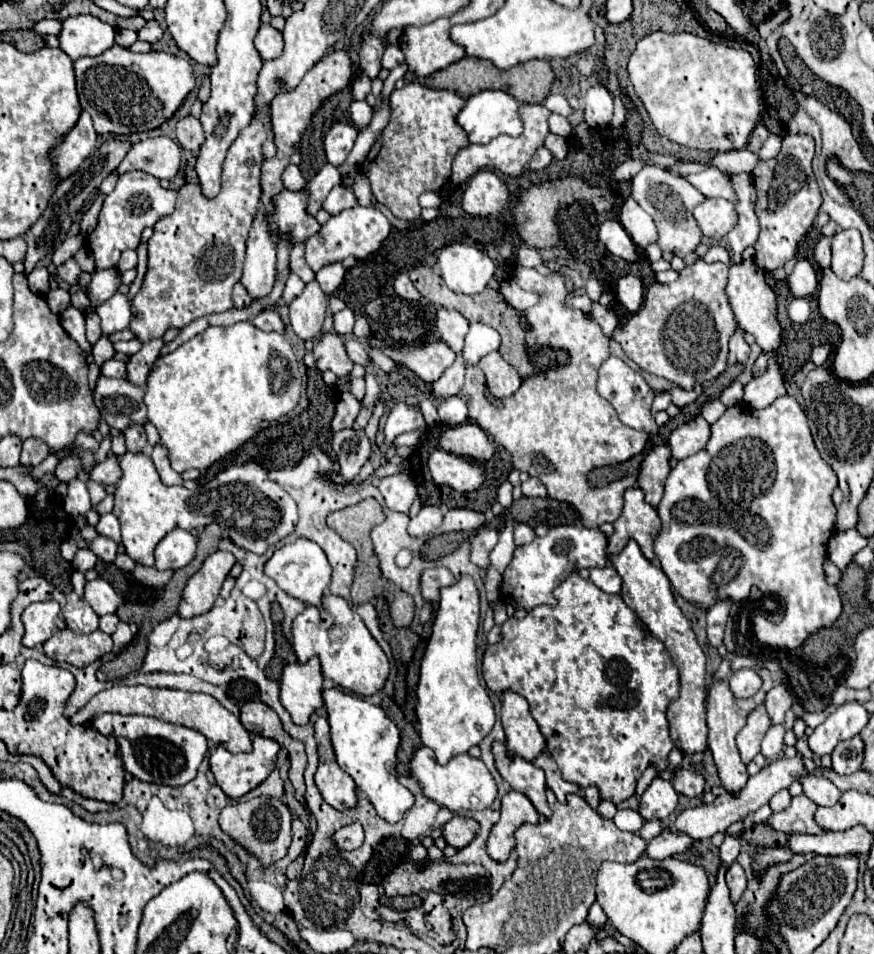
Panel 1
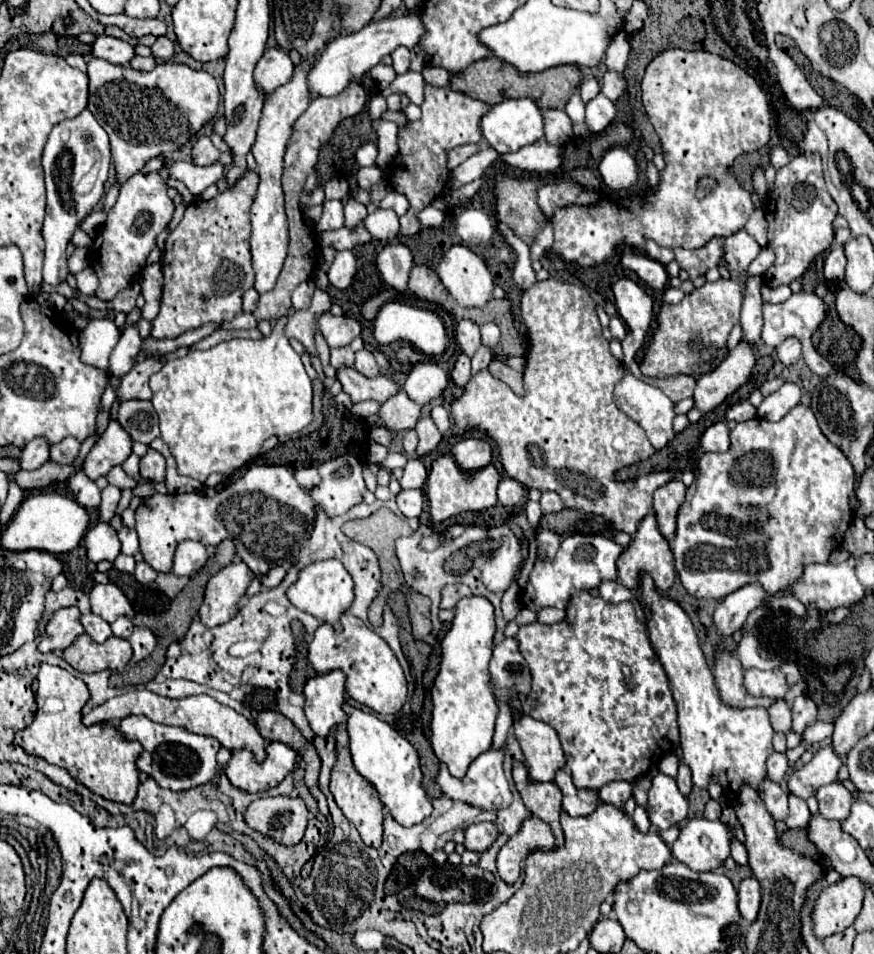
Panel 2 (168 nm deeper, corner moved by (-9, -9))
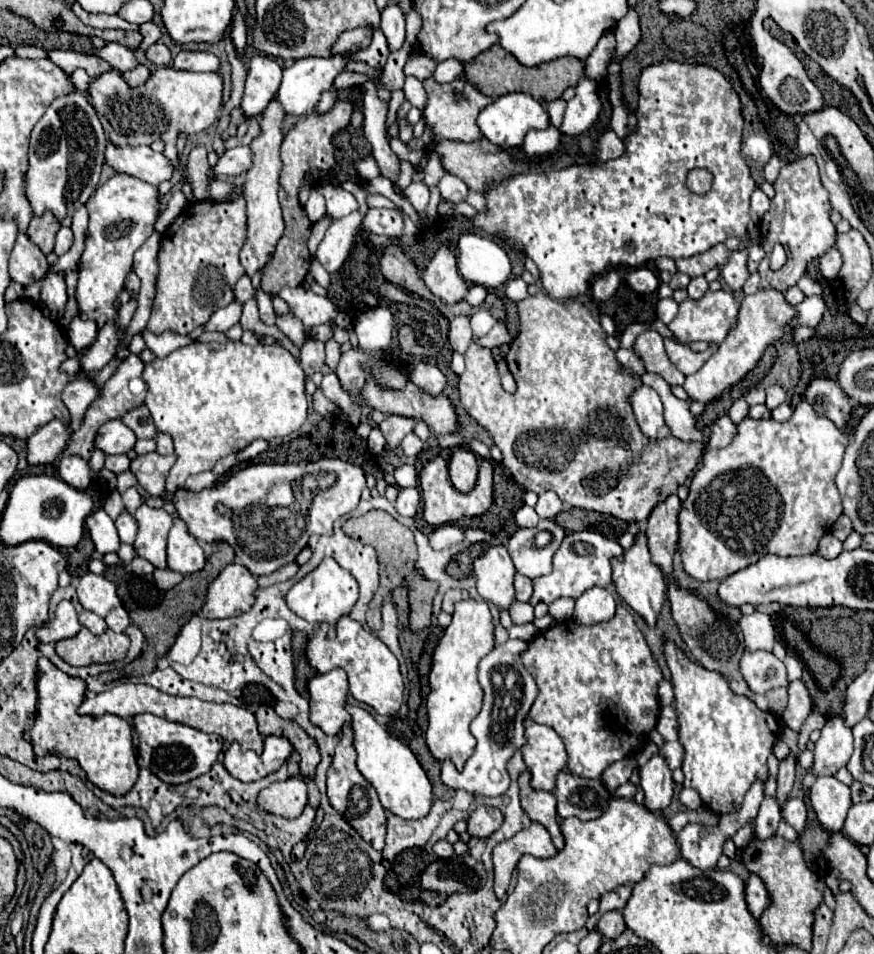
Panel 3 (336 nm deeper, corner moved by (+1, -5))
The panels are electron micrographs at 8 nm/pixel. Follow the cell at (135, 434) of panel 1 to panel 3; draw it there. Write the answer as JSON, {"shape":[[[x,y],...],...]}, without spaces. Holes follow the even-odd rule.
{"shape":[[[145,453],[131,461],[131,473],[137,477],[137,483],[151,495],[161,497],[165,491],[165,477],[175,461],[175,455]]]}

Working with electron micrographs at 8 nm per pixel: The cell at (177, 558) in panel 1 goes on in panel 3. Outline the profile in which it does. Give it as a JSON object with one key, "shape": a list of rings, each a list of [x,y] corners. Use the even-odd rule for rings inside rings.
{"shape":[[[175,521],[169,531],[169,543],[167,543],[167,565],[169,569],[189,575],[205,565],[203,549],[197,545],[197,541],[187,533],[183,521]]]}

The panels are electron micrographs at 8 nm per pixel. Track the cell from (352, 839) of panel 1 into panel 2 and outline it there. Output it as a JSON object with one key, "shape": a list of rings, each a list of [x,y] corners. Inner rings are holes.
{"shape":[[[343,725],[337,729],[337,763],[331,775],[331,793],[343,815],[357,827],[363,843],[371,847],[379,847],[383,839],[383,803],[377,791],[373,789],[373,785],[365,777],[361,777],[359,771],[355,769],[349,753],[349,733]]]}

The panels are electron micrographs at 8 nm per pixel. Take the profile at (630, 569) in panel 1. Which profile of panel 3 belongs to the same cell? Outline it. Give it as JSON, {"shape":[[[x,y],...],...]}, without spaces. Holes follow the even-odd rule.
{"shape":[[[671,639],[663,641],[663,655],[675,689],[679,743],[685,749],[683,787],[697,789],[703,805],[719,815],[739,809],[749,785],[757,777],[769,777],[767,757],[779,739],[777,717],[757,709],[747,697],[735,695],[719,673],[691,661]]]}

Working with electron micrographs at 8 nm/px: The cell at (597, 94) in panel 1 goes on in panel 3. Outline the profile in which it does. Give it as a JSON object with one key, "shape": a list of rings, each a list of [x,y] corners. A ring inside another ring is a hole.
{"shape":[[[581,79],[579,85],[575,87],[575,97],[567,103],[563,125],[559,127],[561,133],[565,135],[579,135],[587,131],[599,117],[601,111],[601,101],[595,91],[597,83],[589,79]]]}

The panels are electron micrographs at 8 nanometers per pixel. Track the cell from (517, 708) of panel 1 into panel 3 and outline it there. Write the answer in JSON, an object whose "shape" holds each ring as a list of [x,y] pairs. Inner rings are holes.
{"shape":[[[525,719],[525,739],[521,755],[531,771],[531,787],[553,791],[557,773],[567,765],[567,753],[561,737],[551,727]]]}

